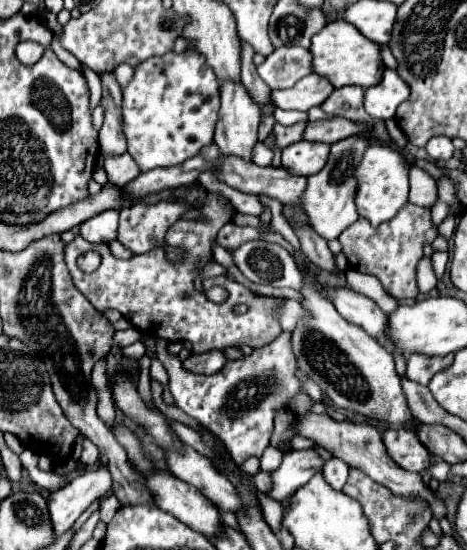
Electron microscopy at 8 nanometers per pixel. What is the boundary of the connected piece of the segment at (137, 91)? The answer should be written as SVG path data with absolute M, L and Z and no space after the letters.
M165 53L145 61L135 69L133 81L123 91L123 129L127 137L127 153L135 159L141 171L155 167L171 167L195 157L201 147L213 141L213 129L219 113L219 85L215 73L205 65L201 53Z

